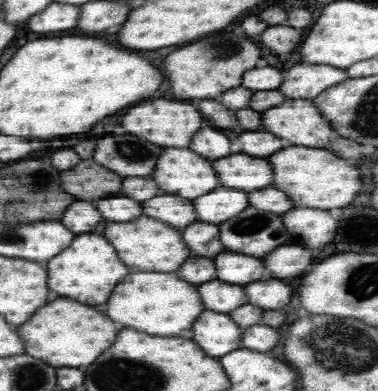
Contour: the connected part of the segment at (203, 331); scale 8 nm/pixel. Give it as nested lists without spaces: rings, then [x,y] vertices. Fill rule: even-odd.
[[[205,310],[202,320],[197,319],[191,328],[192,334],[187,333],[196,344],[206,348],[206,352],[214,358],[222,358],[229,352],[236,351],[242,346],[241,339],[243,328],[229,313],[221,313],[215,310]]]

